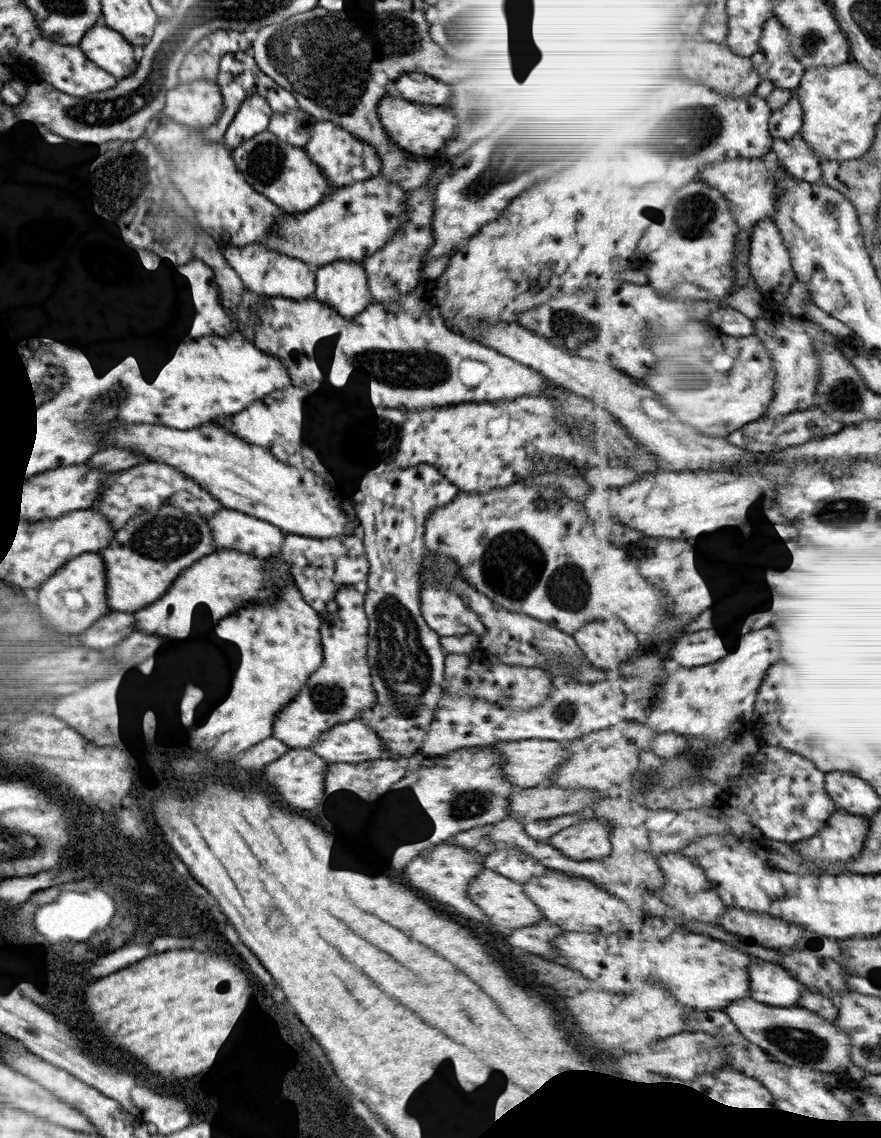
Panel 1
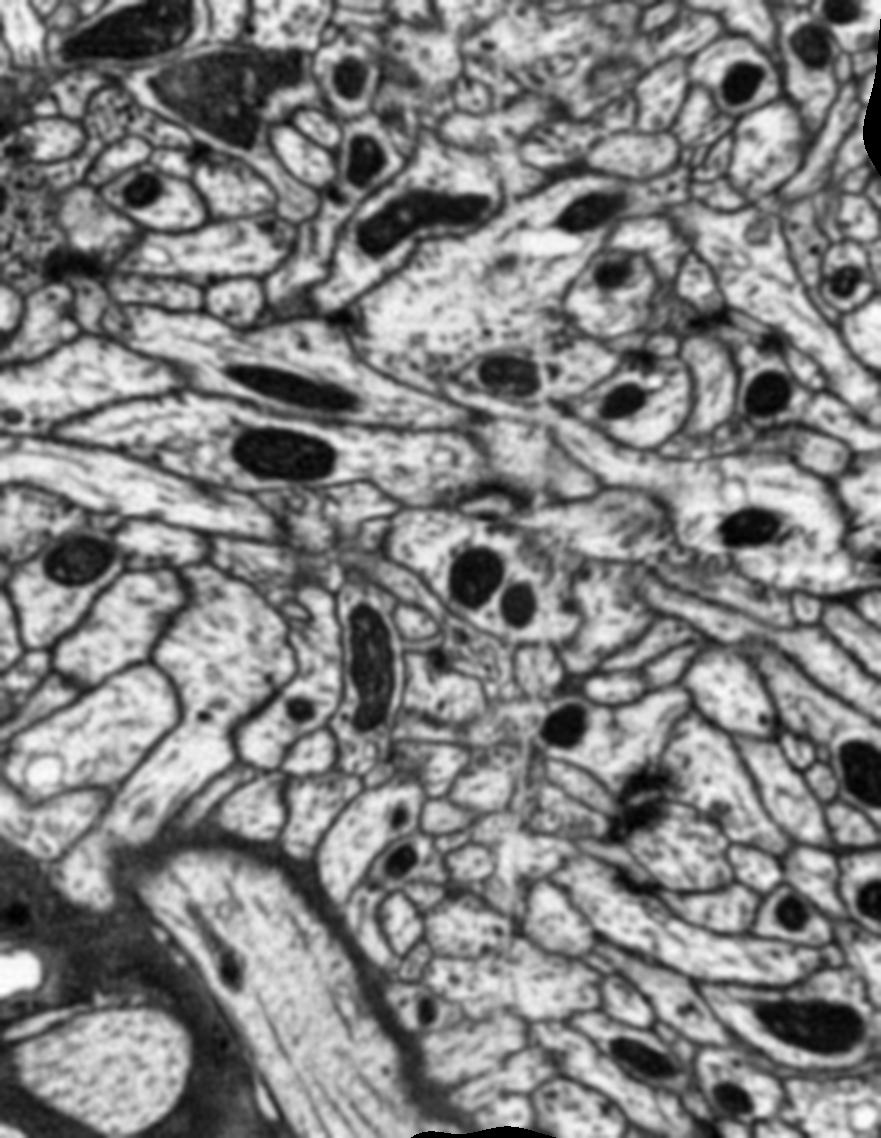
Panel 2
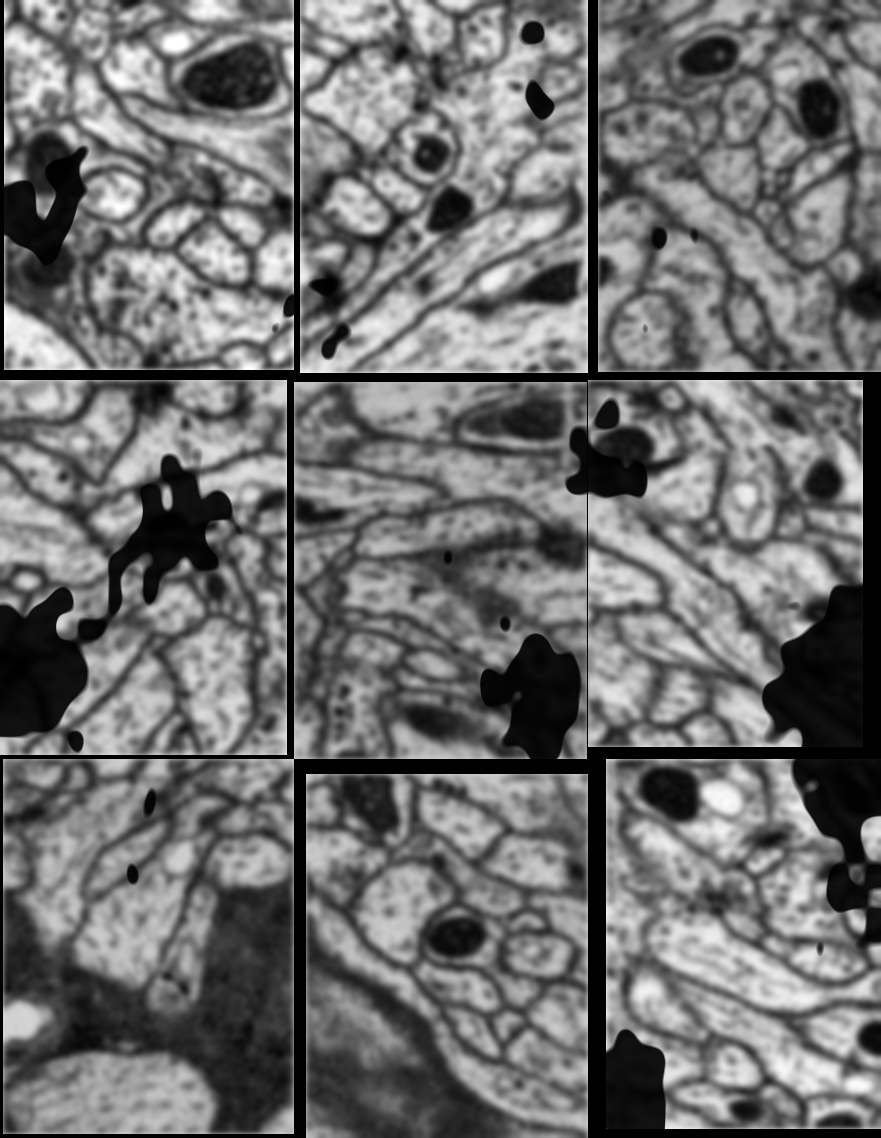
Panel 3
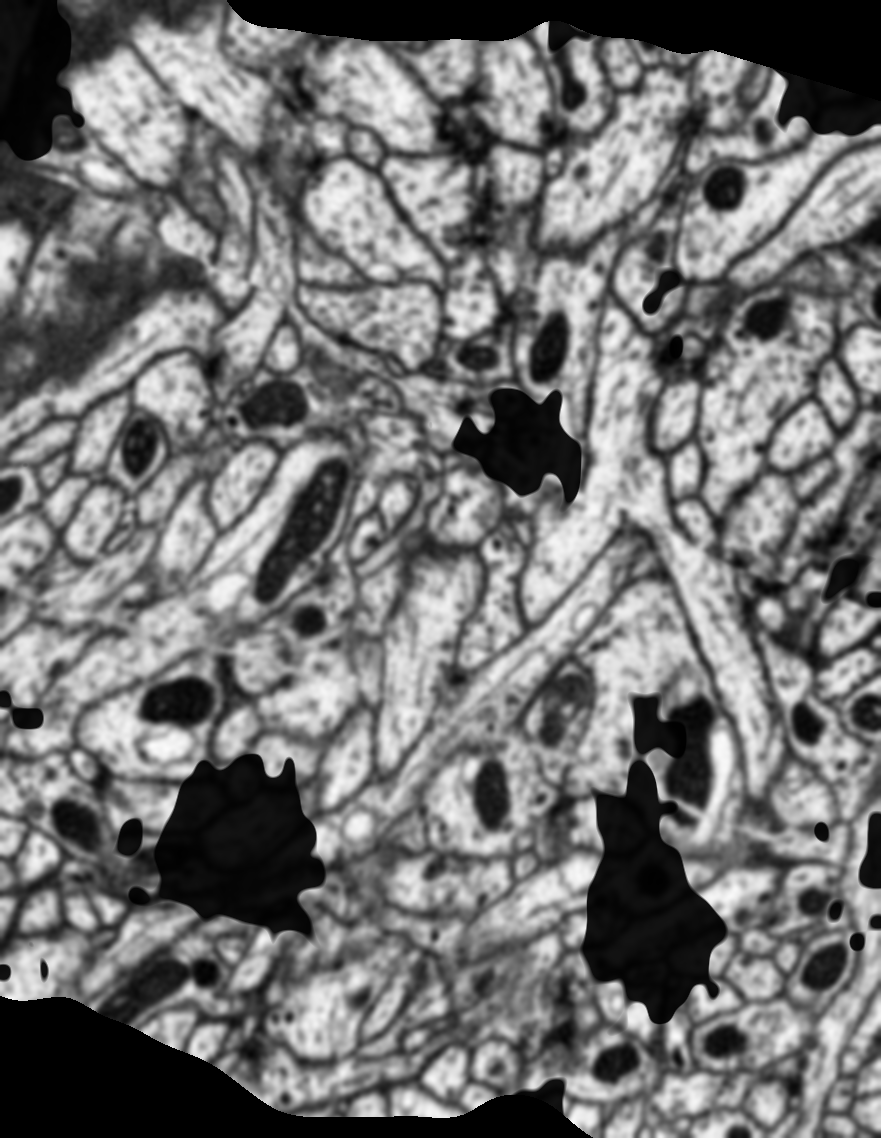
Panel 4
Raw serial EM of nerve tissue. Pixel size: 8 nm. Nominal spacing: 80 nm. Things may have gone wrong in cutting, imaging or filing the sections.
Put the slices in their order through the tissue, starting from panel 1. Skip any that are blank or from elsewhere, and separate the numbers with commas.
1, 2, 3, 4

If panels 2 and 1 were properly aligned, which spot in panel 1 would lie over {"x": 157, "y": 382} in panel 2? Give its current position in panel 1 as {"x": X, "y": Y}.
{"x": 285, "y": 378}

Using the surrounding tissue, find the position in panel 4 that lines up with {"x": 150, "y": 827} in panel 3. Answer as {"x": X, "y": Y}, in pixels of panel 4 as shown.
{"x": 247, "y": 197}

